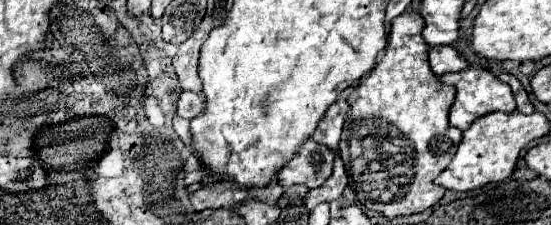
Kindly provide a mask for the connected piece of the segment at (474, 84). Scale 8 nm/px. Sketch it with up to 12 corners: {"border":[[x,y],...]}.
{"border":[[487,69],[445,73],[457,89],[449,123],[465,131],[493,111],[513,113],[511,87]]}

